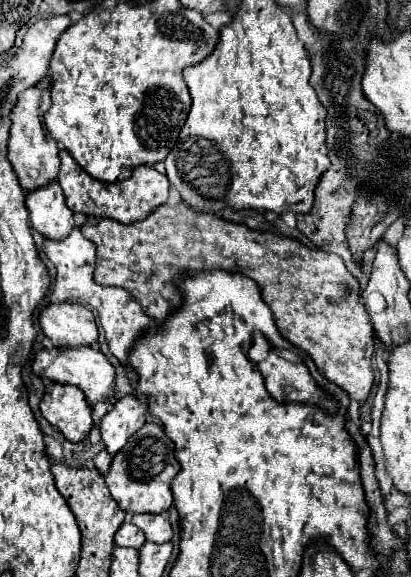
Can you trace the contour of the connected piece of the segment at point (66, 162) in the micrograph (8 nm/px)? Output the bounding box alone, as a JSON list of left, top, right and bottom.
[59,151,169,223]

